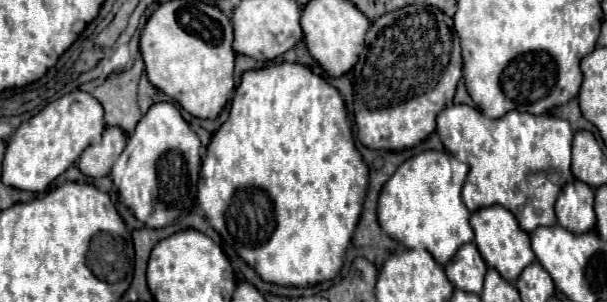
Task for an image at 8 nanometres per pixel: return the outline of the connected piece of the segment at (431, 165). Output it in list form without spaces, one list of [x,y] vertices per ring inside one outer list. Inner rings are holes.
[[[425,150],[405,160],[397,172],[385,182],[377,218],[381,228],[407,248],[425,248],[443,266],[463,242],[473,240],[469,210],[461,198],[469,166],[447,150]]]

